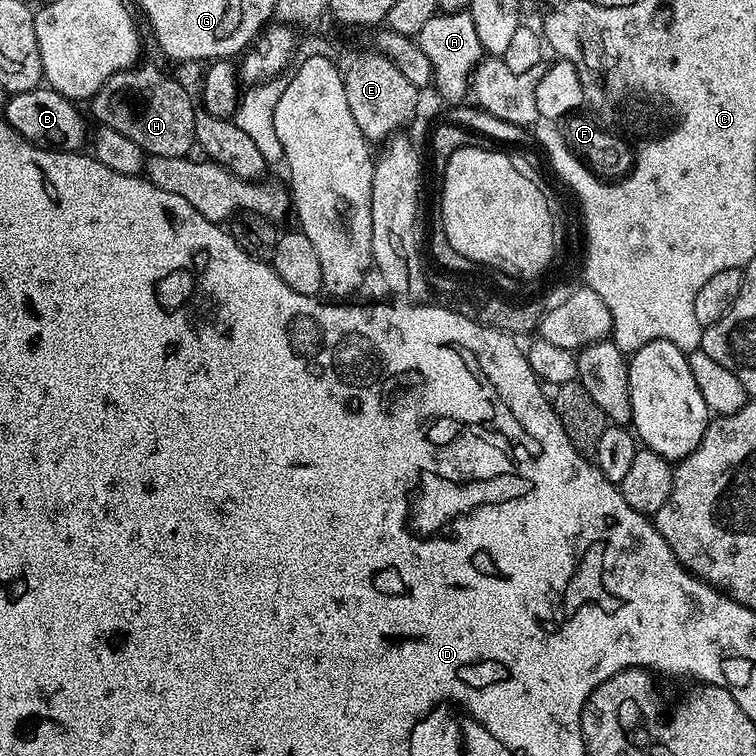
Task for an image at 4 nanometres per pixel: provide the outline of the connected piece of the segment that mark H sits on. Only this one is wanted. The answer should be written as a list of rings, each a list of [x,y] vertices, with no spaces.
[[[140,62],[108,76],[95,89],[92,98],[92,112],[100,119],[99,123],[118,130],[118,134],[130,138],[130,142],[138,142],[140,149],[148,156],[187,156],[190,146],[196,143],[194,116],[197,107],[193,93],[191,96],[174,77],[167,76],[155,63]]]

